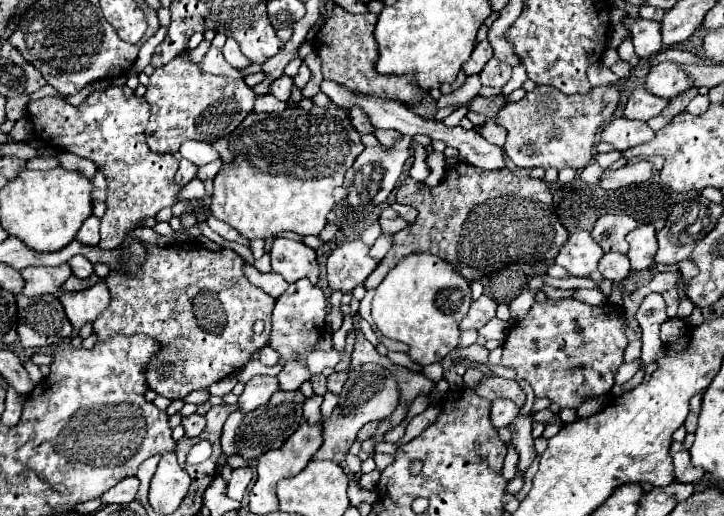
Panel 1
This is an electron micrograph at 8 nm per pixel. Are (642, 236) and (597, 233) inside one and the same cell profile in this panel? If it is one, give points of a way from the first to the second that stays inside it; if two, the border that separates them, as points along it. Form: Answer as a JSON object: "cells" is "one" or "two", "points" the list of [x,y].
{"cells":"two","points":[[627,254],[629,250],[629,244],[626,240],[626,236],[631,231],[633,231],[633,229],[636,229],[638,226],[640,226],[640,224]]}

